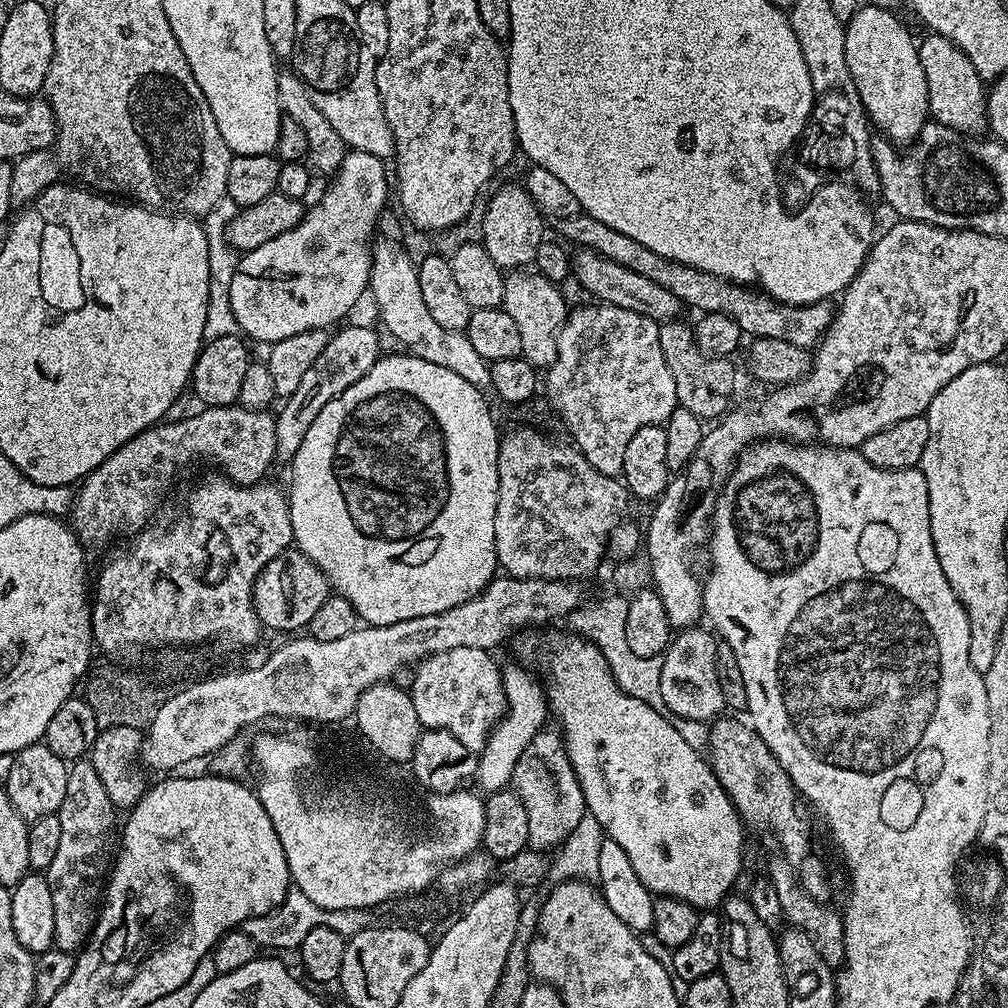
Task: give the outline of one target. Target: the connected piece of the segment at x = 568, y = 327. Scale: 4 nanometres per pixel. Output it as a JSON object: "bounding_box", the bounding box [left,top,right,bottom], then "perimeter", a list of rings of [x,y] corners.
{"bounding_box":[546,302,678,477],"perimeter":[[[588,302],[581,308],[573,307],[568,313],[568,319],[564,321],[562,330],[558,336],[558,354],[555,362],[546,370],[548,376],[548,400],[552,403],[554,411],[560,415],[560,420],[564,423],[564,428],[569,432],[571,443],[598,470],[607,476],[619,477],[624,471],[626,462],[626,445],[629,444],[630,438],[642,430],[642,426],[665,425],[670,418],[670,414],[678,406],[676,403],[676,391],[674,390],[674,378],[670,375],[670,366],[666,366],[666,358],[662,355],[662,346],[660,345],[660,324],[650,319],[649,316],[634,314],[634,310],[622,310],[622,306],[610,306],[600,302]]]}

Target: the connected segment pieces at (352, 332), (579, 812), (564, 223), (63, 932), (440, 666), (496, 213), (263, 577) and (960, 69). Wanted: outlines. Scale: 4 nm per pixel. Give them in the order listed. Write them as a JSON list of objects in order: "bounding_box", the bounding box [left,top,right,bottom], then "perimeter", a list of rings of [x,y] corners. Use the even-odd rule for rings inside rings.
[{"bounding_box":[275,324,382,461],"perimeter":[[[352,324],[349,328],[343,328],[336,330],[341,330],[341,332],[333,331],[329,335],[326,350],[322,350],[322,354],[314,358],[314,366],[306,370],[306,375],[302,377],[298,390],[294,390],[294,394],[290,394],[283,401],[279,405],[280,412],[275,413],[276,433],[278,434],[276,455],[281,461],[292,461],[298,446],[302,446],[302,438],[306,438],[306,430],[310,430],[314,418],[318,418],[322,406],[326,406],[326,402],[342,394],[342,390],[354,386],[354,382],[358,382],[358,378],[362,378],[362,374],[366,374],[370,366],[374,366],[382,355],[380,340],[376,337],[374,329],[363,328],[360,324]]]},{"bounding_box":[510,727,586,850],"perimeter":[[[551,727],[541,728],[534,738],[530,738],[530,746],[522,750],[522,758],[518,758],[518,766],[514,766],[510,783],[518,798],[522,798],[522,806],[526,806],[528,843],[539,850],[559,849],[586,812],[582,786],[574,774],[564,737]]]},{"bounding_box":[558,214,834,350],"perimeter":[[[581,214],[574,218],[566,218],[559,221],[558,228],[569,245],[576,244],[575,246],[580,248],[588,248],[602,258],[610,258],[610,262],[618,262],[618,266],[626,266],[626,270],[634,270],[634,274],[643,274],[644,277],[650,278],[650,282],[658,282],[658,286],[670,290],[670,294],[674,294],[674,298],[678,298],[681,305],[688,307],[689,304],[690,307],[697,308],[697,313],[700,314],[721,312],[734,318],[745,337],[782,338],[782,342],[794,342],[794,346],[812,350],[824,339],[824,333],[832,325],[834,308],[831,303],[797,306],[774,302],[771,296],[755,287],[723,280],[721,276],[679,264],[670,258],[662,258],[662,254],[646,250],[642,242],[634,242],[634,238],[614,230],[614,226],[606,226],[606,222],[598,222],[598,218],[593,216]]]},{"bounding_box":[46,758,118,953],"perimeter":[[[81,758],[69,767],[66,798],[58,813],[62,822],[58,854],[54,862],[50,862],[46,873],[50,895],[54,898],[54,945],[62,951],[79,953],[92,937],[96,920],[100,917],[106,881],[112,870],[114,853],[118,848],[118,820],[116,824],[116,808],[112,805],[112,796],[113,793],[102,782],[102,778],[98,778],[98,770],[94,770],[91,759]]]},{"bounding_box":[410,646,504,753],"perimeter":[[[458,646],[454,650],[446,650],[442,654],[434,654],[415,665],[416,677],[412,680],[410,695],[414,702],[414,711],[418,713],[418,722],[425,729],[441,728],[446,734],[454,734],[466,750],[480,753],[484,749],[484,741],[492,727],[504,717],[504,678],[501,665],[496,665],[495,655],[486,650],[478,650],[474,646]]]},{"bounding_box":[480,183,546,270],"perimeter":[[[519,183],[508,184],[505,188],[498,189],[488,200],[488,209],[484,212],[484,221],[480,224],[480,232],[484,235],[482,243],[485,250],[490,254],[490,258],[494,258],[494,262],[501,270],[524,270],[535,261],[538,246],[545,243],[544,223],[546,223],[545,217],[532,200],[532,195]]]},{"bounding_box":[252,546,330,634],"perimeter":[[[293,546],[278,554],[278,558],[274,558],[260,571],[256,589],[252,591],[252,601],[265,629],[273,628],[276,632],[296,634],[307,629],[310,618],[314,618],[329,595],[330,585],[320,567]]]},{"bounding_box":[919,34,988,134],"perimeter":[[[935,34],[925,35],[925,40],[919,41],[920,61],[926,74],[926,90],[928,91],[928,111],[931,119],[942,126],[950,126],[962,134],[980,134],[985,131],[988,122],[988,93],[986,81],[974,70],[974,62],[966,58],[964,51],[957,44],[952,44],[950,38]]]}]

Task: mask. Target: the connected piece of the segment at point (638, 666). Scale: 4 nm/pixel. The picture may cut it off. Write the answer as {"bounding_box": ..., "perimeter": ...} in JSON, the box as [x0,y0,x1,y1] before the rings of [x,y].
{"bounding_box":[568,594,663,711],"perimeter":[[[611,594],[592,604],[581,604],[568,617],[568,623],[577,635],[598,646],[599,652],[606,658],[608,669],[611,670],[616,684],[626,694],[644,701],[654,709],[663,711],[661,672],[663,657],[654,656],[650,659],[638,658],[630,650],[626,641],[626,621],[629,609],[629,599],[622,594]]]}

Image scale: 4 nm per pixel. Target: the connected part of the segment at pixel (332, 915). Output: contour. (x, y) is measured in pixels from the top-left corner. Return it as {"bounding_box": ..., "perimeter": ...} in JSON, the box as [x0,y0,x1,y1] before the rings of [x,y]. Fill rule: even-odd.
{"bounding_box":[240,885,378,950],"perimeter":[[[291,885],[287,892],[287,898],[280,904],[280,907],[267,916],[255,916],[245,920],[240,929],[246,935],[255,938],[257,944],[261,947],[272,946],[278,950],[288,950],[290,948],[294,950],[300,946],[302,939],[306,938],[311,930],[320,925],[338,930],[340,934],[347,938],[360,933],[364,929],[375,927],[378,920],[375,920],[373,915],[375,913],[369,909],[356,907],[348,907],[346,910],[326,911],[311,902],[310,898],[307,898],[302,890],[298,890],[296,885]]]}

